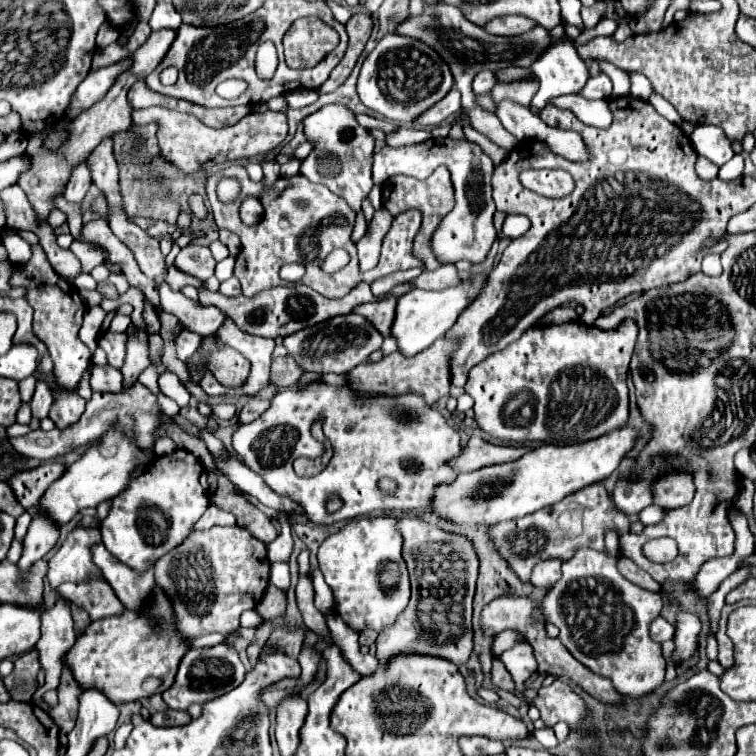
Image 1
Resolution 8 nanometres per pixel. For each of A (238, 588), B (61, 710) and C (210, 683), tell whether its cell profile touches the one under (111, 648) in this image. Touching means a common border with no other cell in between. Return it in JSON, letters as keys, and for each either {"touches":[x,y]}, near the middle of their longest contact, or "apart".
{"A":{"touches":[173,610]},"B":{"touches":[73,676]},"C":{"touches":[176,672]}}

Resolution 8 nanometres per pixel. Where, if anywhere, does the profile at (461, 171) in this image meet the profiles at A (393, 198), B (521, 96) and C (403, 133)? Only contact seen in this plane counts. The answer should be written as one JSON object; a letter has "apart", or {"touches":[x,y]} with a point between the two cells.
{"A":{"touches":[445,215]},"B":"apart","C":{"touches":[406,144]}}

